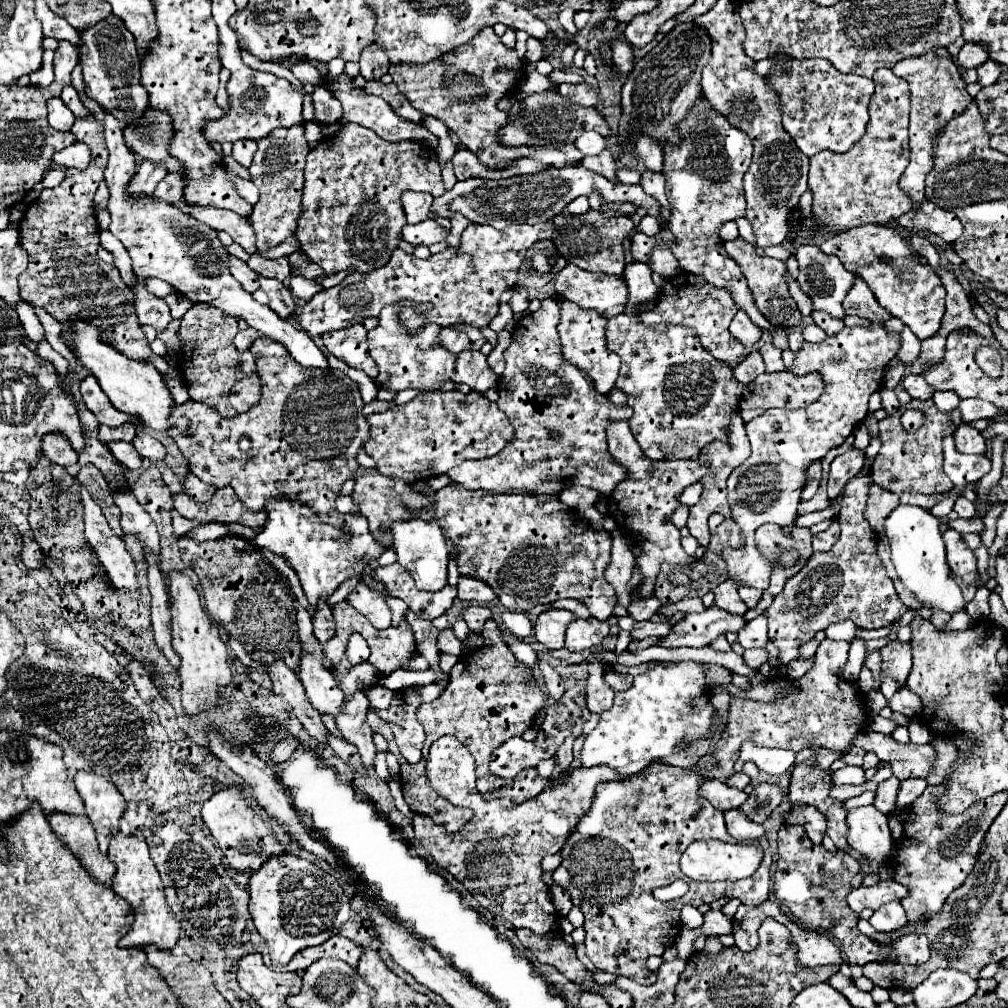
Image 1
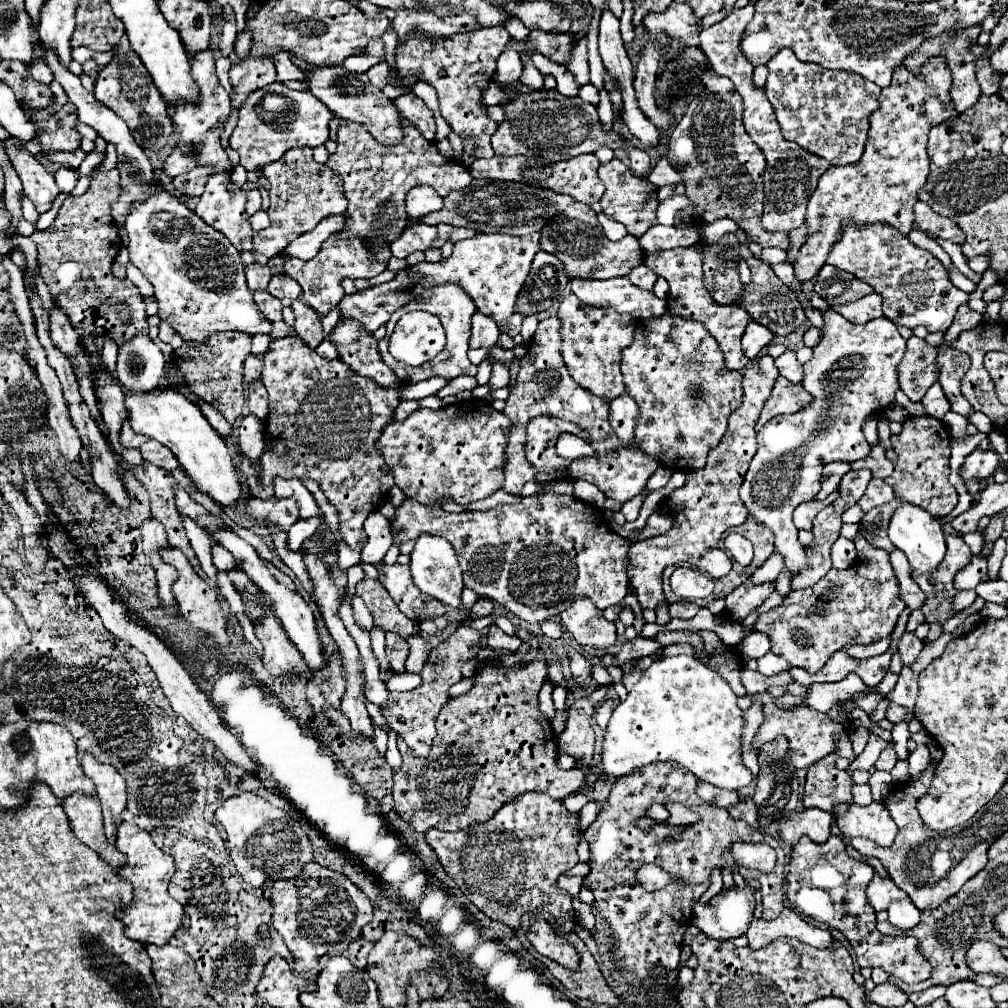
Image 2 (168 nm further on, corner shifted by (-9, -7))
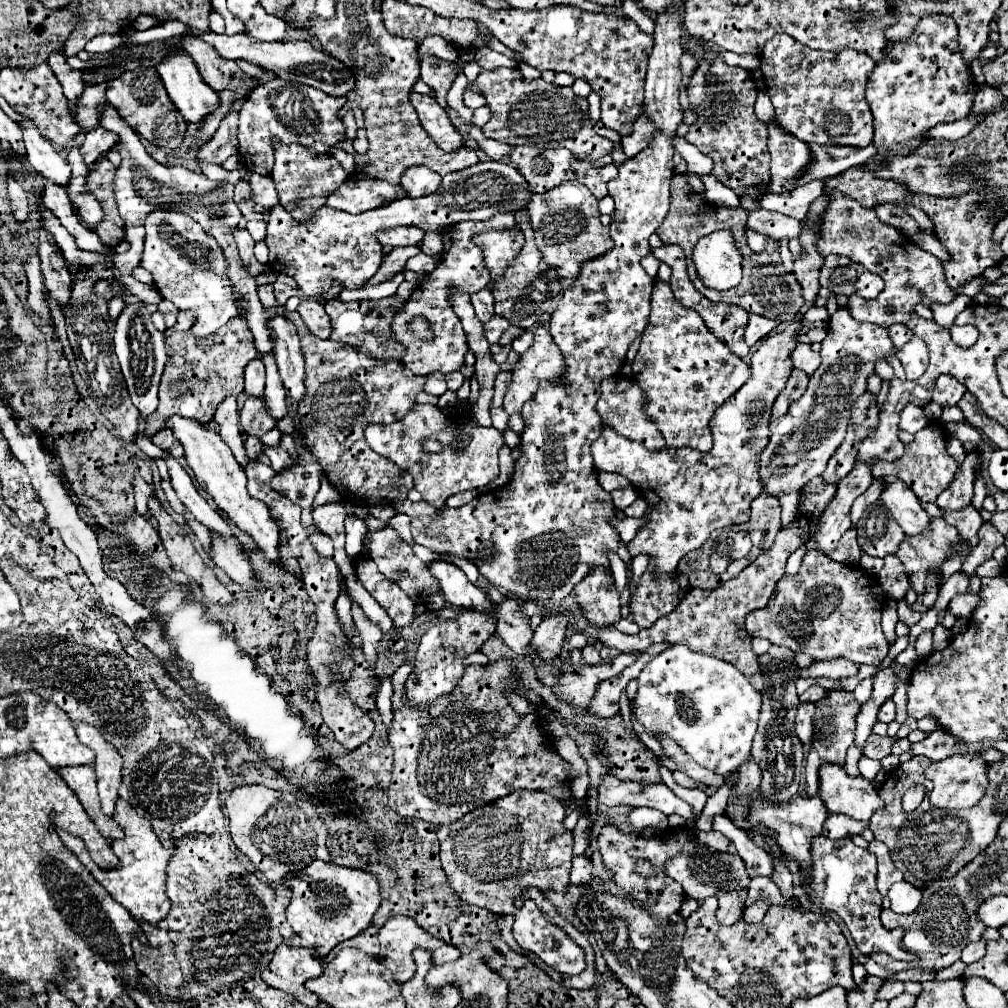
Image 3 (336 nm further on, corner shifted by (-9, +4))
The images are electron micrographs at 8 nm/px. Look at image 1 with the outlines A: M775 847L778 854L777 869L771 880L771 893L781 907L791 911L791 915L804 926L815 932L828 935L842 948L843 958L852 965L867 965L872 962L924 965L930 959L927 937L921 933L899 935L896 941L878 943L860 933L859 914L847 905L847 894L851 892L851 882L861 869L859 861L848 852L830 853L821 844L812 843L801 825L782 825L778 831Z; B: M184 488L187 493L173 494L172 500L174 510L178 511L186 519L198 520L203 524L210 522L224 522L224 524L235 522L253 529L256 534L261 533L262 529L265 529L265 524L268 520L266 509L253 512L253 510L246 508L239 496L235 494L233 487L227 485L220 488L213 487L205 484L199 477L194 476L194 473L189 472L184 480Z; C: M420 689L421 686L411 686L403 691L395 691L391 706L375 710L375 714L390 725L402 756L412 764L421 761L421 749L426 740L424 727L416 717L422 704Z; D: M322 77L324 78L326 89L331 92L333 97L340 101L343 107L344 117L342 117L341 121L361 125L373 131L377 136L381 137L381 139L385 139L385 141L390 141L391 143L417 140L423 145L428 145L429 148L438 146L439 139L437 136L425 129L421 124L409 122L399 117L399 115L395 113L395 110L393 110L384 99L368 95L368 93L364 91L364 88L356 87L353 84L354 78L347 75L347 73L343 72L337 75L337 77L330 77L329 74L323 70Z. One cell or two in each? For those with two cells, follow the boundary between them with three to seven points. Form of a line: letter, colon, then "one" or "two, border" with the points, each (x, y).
A: one
B: two, border (216, 488), (212, 495), (201, 501), (191, 498), (187, 493)
C: one
D: one

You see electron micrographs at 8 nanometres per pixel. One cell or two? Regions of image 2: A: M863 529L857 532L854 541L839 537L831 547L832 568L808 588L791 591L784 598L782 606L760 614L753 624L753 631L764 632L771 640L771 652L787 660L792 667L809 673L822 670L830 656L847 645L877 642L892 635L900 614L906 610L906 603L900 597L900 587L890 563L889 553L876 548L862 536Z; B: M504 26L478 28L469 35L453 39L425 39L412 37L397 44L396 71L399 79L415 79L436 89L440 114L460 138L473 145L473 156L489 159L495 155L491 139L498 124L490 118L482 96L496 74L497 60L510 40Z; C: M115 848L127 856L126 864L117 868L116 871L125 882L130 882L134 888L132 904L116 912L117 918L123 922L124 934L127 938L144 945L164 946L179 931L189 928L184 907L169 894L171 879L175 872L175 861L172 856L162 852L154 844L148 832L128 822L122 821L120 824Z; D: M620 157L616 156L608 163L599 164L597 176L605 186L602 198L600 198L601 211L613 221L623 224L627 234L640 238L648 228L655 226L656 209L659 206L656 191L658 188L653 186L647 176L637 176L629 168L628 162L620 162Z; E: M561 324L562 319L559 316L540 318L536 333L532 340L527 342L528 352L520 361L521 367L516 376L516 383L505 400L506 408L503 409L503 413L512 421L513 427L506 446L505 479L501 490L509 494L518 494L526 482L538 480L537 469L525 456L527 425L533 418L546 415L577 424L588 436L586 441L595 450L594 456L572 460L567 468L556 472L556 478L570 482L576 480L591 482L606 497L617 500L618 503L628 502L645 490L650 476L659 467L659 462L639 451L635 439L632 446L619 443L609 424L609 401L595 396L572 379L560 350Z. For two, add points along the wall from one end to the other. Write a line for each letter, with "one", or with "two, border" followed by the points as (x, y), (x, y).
A: two, border (853, 541), (856, 555), (853, 562), (841, 569), (832, 568)
B: one
C: one
D: one
E: one

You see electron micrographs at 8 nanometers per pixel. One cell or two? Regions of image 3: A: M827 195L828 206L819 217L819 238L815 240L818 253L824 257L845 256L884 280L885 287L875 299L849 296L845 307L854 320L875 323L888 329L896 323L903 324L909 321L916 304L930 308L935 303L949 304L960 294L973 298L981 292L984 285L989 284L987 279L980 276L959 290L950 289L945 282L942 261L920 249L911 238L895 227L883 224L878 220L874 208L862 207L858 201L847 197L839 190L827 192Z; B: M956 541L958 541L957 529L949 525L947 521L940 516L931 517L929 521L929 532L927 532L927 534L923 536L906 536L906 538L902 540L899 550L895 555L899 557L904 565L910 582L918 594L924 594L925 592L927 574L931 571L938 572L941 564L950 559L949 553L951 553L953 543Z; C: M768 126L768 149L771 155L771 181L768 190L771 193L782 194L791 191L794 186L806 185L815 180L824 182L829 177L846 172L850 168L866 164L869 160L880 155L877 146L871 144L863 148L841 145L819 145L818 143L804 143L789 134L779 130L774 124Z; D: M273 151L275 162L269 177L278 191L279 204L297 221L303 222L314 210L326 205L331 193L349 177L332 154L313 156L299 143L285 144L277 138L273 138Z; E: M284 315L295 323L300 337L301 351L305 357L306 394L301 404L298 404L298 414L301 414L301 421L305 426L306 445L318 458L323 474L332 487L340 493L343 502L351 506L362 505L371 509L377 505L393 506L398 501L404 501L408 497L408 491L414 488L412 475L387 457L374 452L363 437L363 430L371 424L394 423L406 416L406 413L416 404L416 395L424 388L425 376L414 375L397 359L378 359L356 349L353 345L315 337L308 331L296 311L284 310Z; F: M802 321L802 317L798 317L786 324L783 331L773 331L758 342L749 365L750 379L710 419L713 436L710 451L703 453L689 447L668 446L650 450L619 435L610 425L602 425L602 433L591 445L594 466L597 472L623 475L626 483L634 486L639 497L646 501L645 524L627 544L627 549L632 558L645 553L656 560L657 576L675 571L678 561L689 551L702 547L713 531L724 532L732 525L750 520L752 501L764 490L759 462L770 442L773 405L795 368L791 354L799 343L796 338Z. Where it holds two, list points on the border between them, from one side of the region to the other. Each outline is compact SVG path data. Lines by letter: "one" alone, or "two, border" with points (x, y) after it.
A: one
B: one
C: two, border (807, 144), (809, 158), (795, 179), (795, 185)
D: one
E: one
F: one

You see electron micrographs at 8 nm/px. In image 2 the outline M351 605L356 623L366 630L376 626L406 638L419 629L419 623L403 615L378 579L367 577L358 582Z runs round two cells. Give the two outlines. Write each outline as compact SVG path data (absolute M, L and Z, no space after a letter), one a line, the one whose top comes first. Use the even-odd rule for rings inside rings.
M362 579L355 588L355 595L362 599L375 626L382 631L394 632L397 636L406 638L419 629L419 623L403 615L378 579Z
M354 595L351 605L356 623L359 624L361 628L369 631L372 630L375 624L372 616L369 614L368 609L366 609L366 605L363 604L362 599L359 598L358 595Z

